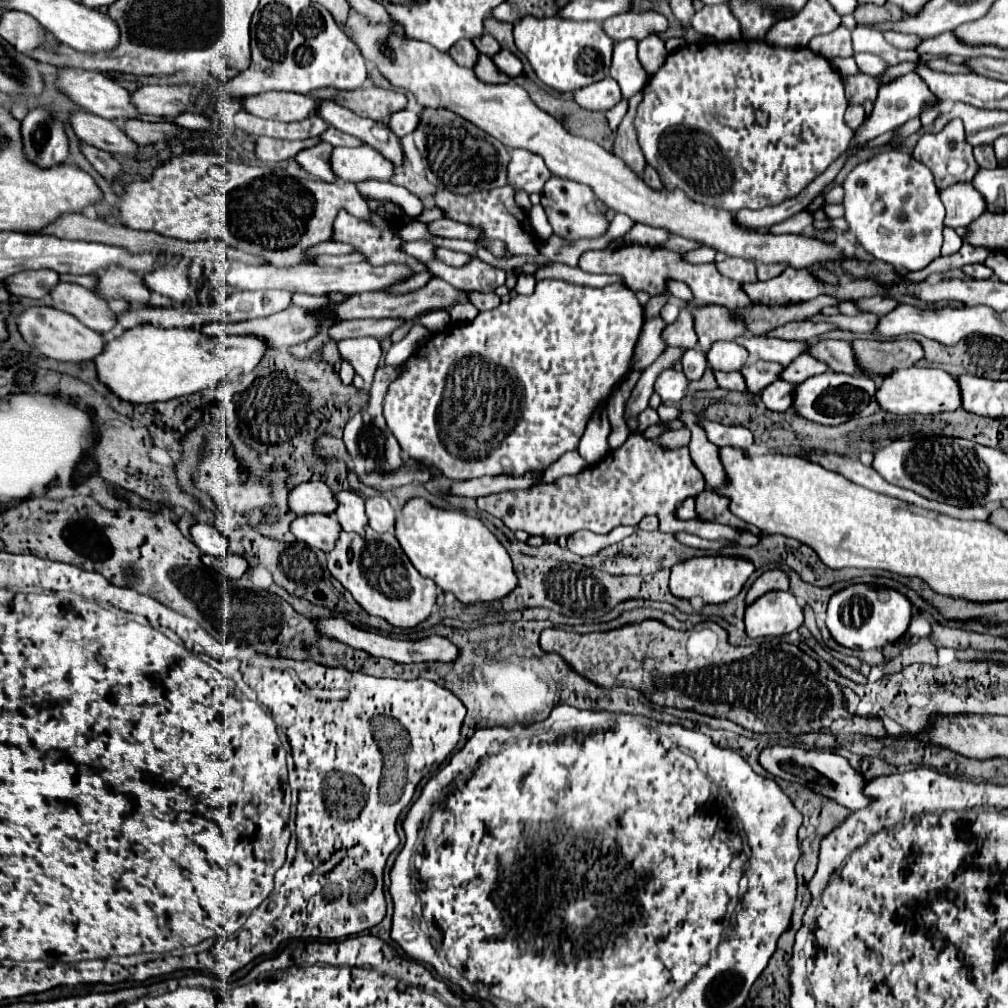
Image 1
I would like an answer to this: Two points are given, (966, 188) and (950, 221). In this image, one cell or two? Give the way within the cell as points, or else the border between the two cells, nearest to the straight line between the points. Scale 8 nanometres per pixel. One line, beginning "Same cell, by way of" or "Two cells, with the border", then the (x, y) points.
Same cell, by way of (956, 221)

